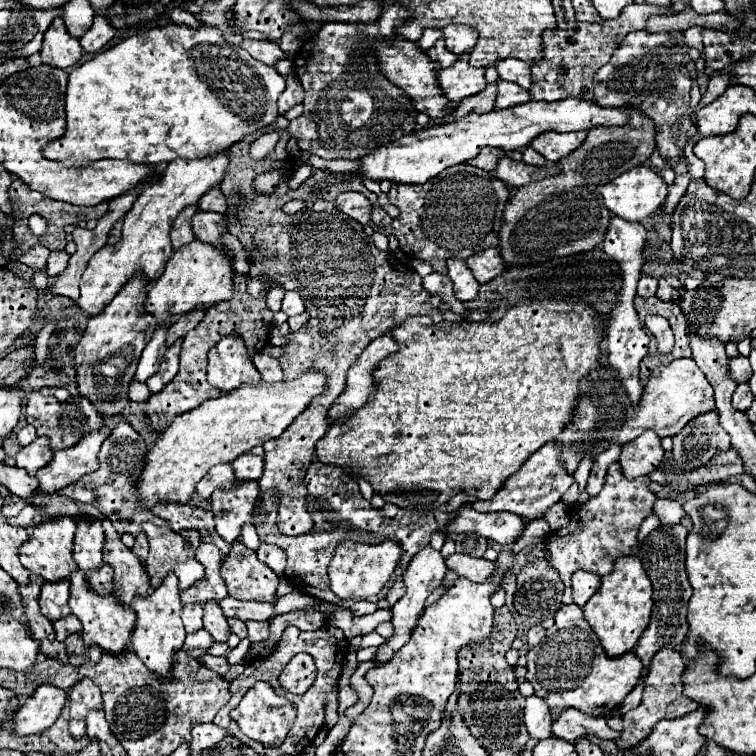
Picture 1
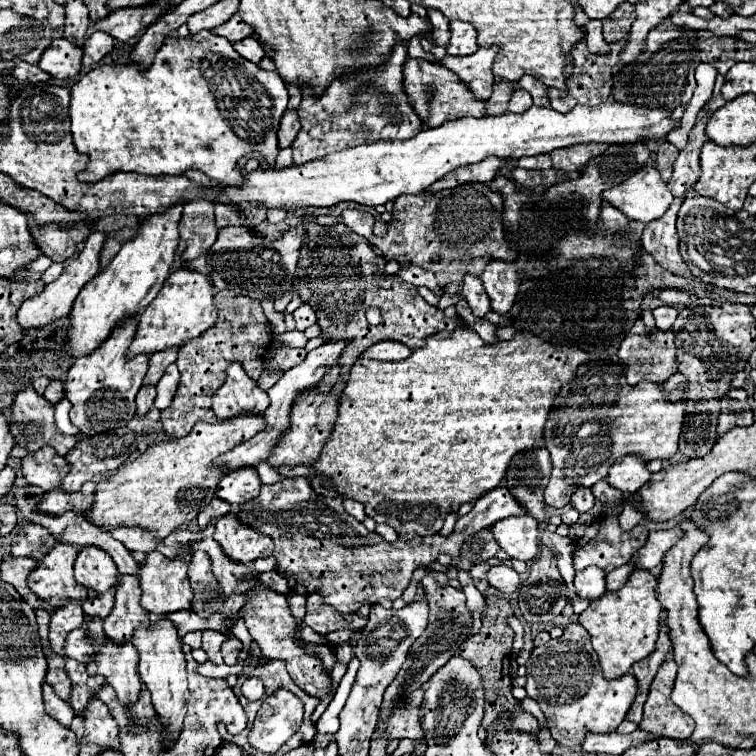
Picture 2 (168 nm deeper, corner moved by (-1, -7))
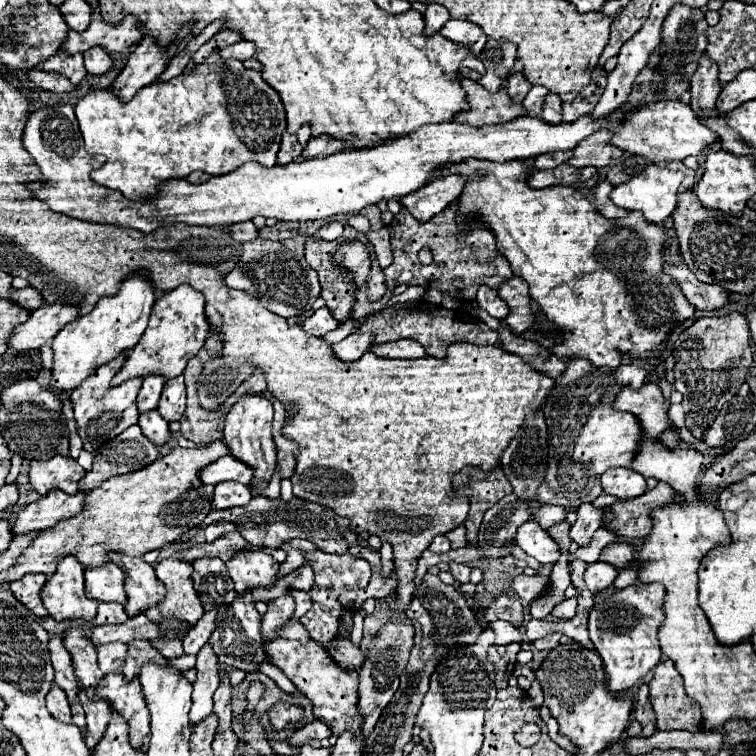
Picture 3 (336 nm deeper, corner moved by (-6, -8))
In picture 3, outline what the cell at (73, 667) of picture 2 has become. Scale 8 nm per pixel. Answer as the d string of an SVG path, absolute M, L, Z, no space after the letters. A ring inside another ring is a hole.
M80 690L80 702L84 706L86 712L86 746L90 750L94 750L94 744L98 744L98 740L102 738L102 732L106 730L106 724L110 720L110 704L106 704L106 700L102 698L88 698L84 690Z

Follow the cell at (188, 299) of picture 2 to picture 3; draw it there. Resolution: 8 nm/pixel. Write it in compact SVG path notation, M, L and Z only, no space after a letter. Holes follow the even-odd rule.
M182 284L170 292L164 292L152 308L150 322L146 332L142 334L140 342L128 352L124 366L112 378L112 384L120 384L128 378L148 376L148 374L162 374L166 378L174 378L184 372L186 362L198 354L204 346L204 340L210 334L210 322L204 312L204 296L202 292L194 290L190 284Z

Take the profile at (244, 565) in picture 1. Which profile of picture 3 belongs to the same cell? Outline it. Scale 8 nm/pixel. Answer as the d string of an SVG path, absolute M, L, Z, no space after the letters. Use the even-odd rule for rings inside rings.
M290 618L282 628L278 628L278 634L280 634L278 638L264 644L264 650L266 650L268 658L292 680L292 684L312 700L314 716L318 720L324 720L332 728L332 734L336 734L336 736L340 736L346 728L352 728L352 732L358 732L358 728L360 728L360 716L358 716L358 710L356 710L356 704L358 704L358 694L356 694L358 672L352 672L352 670L338 666L334 662L334 658L328 654L328 650L320 642L312 640L312 636L308 634L306 626L300 620Z

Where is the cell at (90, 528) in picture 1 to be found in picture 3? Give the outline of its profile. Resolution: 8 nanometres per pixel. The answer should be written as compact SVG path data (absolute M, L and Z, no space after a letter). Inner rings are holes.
M106 562L96 568L86 568L84 570L86 578L86 596L94 600L104 600L104 602L126 602L126 592L122 588L124 572L114 564Z

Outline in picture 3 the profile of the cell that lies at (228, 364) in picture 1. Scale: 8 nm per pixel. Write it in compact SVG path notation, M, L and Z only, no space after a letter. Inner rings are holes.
M244 394L226 414L224 442L238 460L246 462L254 470L254 486L264 486L276 466L276 446L272 440L272 402L264 394Z

